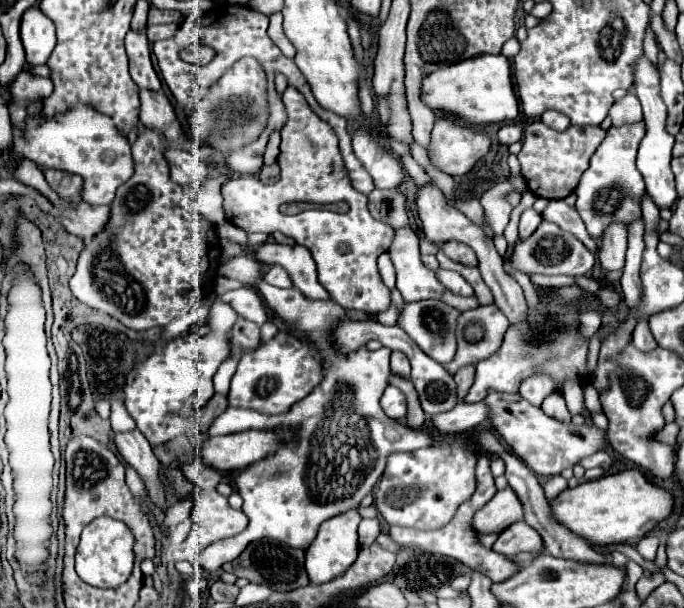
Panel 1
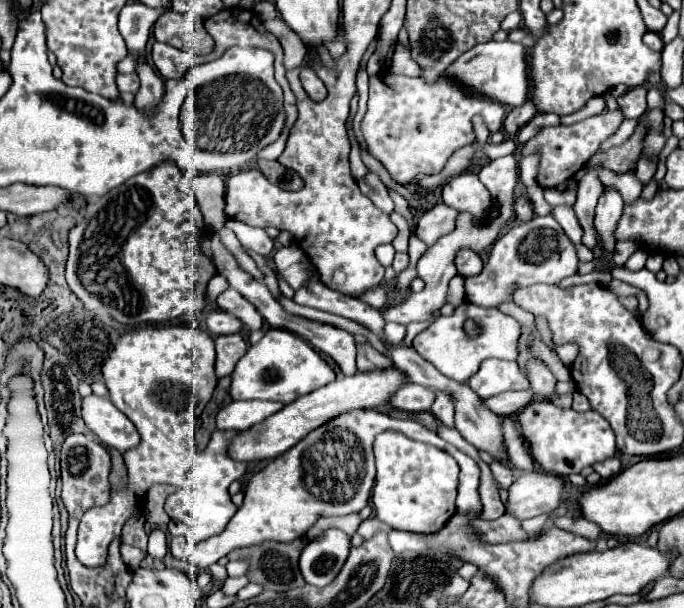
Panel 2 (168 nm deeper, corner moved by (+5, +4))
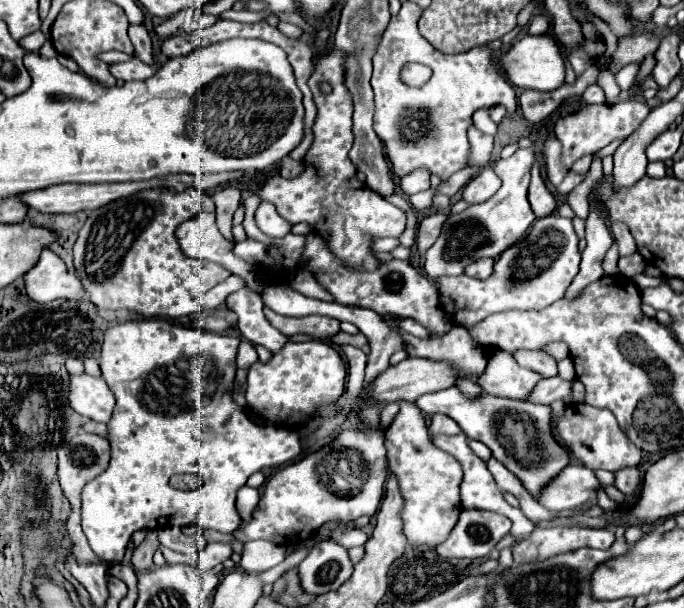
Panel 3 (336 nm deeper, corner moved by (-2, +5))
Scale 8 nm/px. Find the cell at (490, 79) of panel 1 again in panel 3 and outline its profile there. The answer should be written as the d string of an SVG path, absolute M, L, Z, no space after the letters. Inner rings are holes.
M526 34L518 38L506 52L498 56L498 64L506 72L508 82L522 90L550 92L564 84L564 60L562 60L558 42L550 34L542 34L542 36Z

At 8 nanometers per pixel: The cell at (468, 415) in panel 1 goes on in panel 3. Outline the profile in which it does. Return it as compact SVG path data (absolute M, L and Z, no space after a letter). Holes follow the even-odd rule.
M560 376L544 378L536 384L526 400L532 404L552 404L554 400L570 402L570 382L560 380Z

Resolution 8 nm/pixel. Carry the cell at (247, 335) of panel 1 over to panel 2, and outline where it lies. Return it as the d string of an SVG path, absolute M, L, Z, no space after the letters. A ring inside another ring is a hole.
M211 311L207 317L207 329L213 335L231 335L231 333L239 333L241 321L237 317L233 317L231 313Z

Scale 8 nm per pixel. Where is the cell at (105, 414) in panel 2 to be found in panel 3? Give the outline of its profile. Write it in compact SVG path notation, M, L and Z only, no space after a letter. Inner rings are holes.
M88 374L72 376L70 380L70 406L82 416L108 424L112 418L112 410L116 400L108 384L102 378L92 378Z

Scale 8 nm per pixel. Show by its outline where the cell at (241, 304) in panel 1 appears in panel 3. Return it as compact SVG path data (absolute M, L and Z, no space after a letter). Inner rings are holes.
M240 288L238 292L230 294L226 298L226 306L238 314L238 328L248 342L262 344L270 352L278 352L288 340L282 332L270 326L262 312L264 308L262 296L252 292L250 288Z

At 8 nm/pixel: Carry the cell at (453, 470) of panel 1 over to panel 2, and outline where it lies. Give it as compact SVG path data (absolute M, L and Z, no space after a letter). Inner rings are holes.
M383 431L375 437L377 479L373 487L373 505L379 521L397 531L437 533L455 515L457 475L455 459L419 441L413 441L397 431Z

